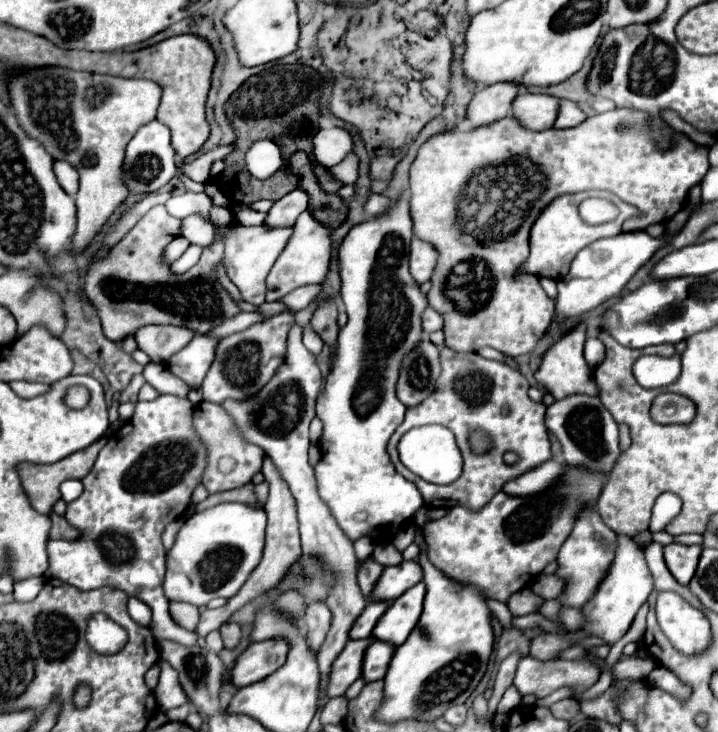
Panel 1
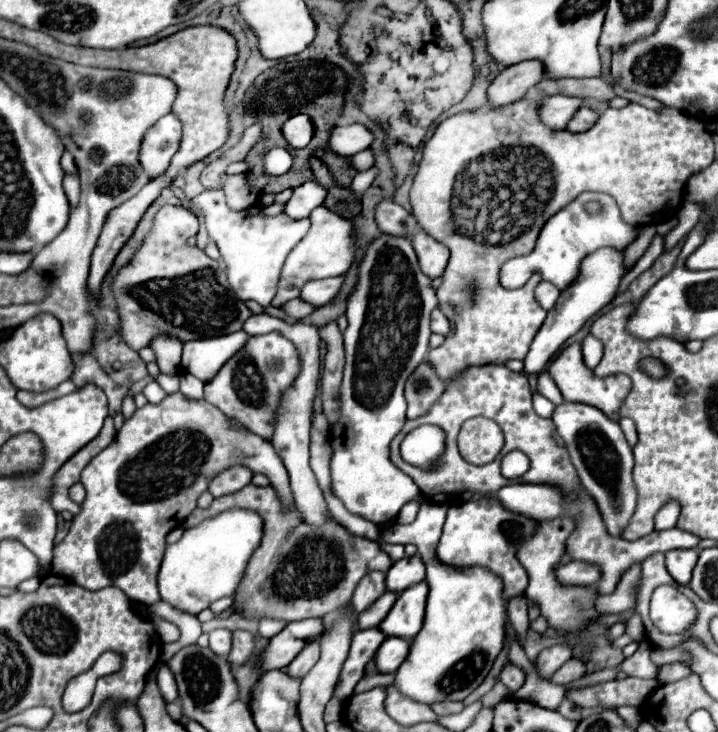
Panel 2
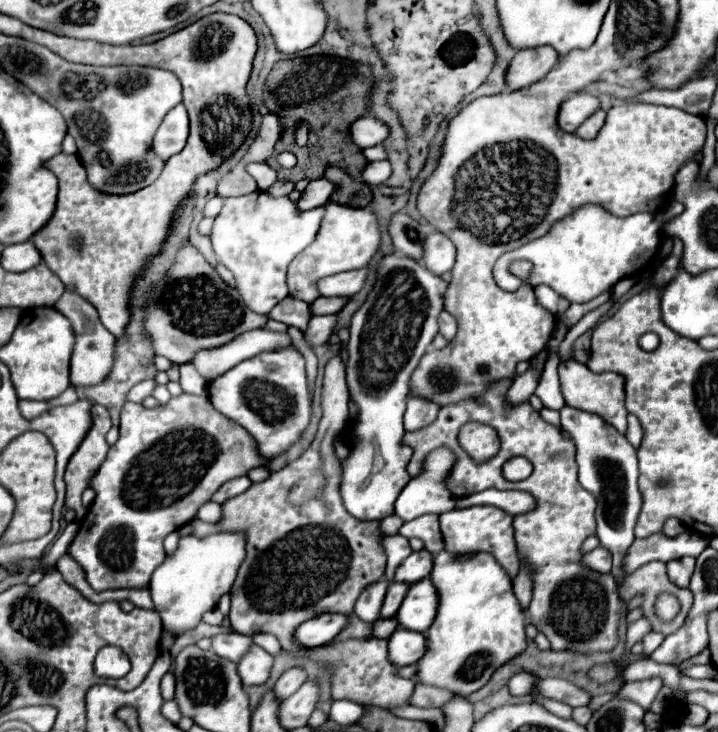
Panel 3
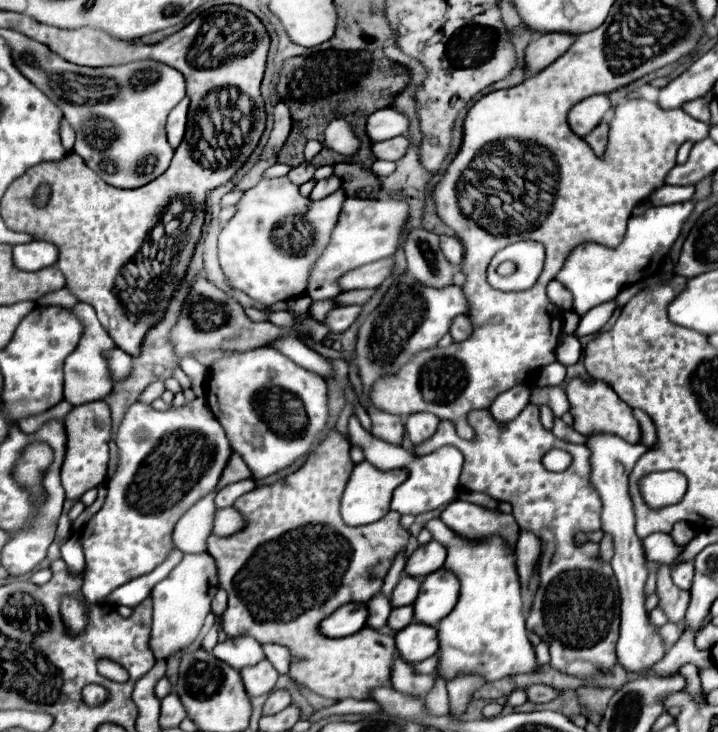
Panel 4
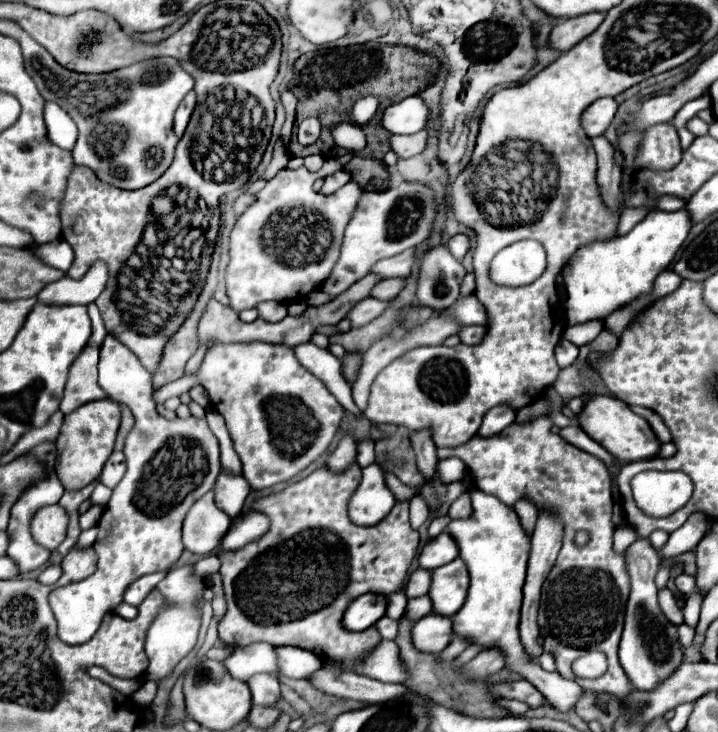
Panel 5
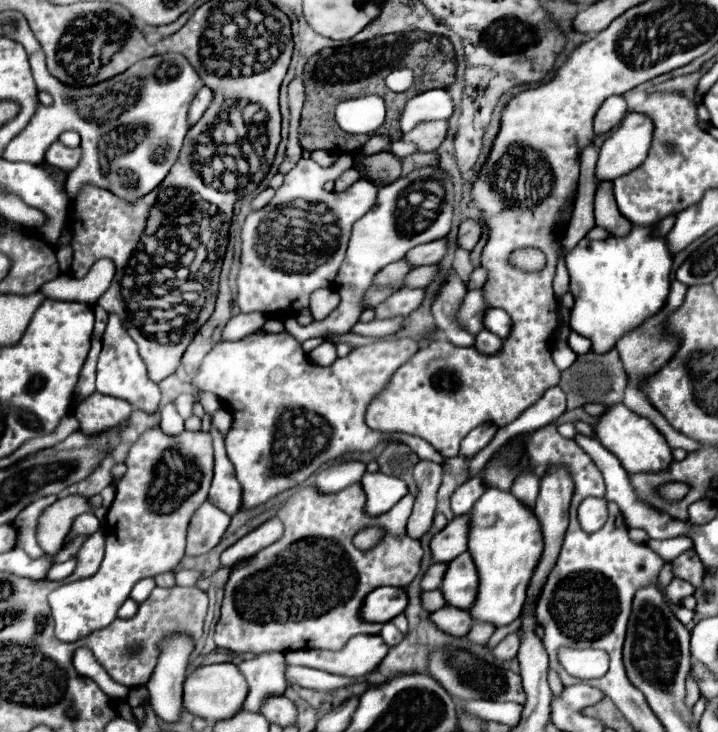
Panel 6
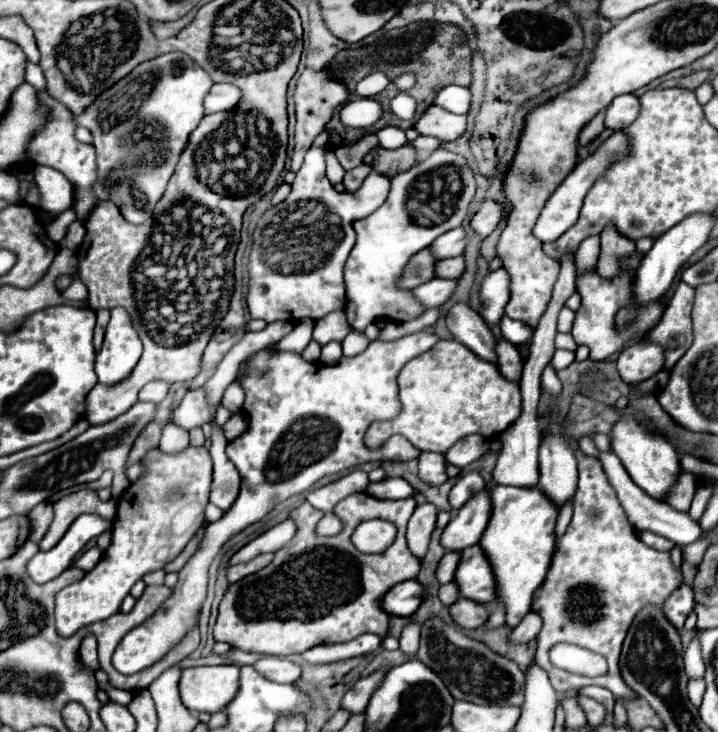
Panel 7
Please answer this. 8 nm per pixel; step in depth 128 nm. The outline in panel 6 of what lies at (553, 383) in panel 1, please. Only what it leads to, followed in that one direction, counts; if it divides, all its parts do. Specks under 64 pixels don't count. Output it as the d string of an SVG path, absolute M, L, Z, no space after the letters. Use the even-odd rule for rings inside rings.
M624 404L610 406L608 412L600 416L600 422L596 424L596 436L604 448L608 448L612 454L618 456L628 474L662 472L668 470L672 462L672 448L668 446L664 436L650 424L650 420L624 408Z

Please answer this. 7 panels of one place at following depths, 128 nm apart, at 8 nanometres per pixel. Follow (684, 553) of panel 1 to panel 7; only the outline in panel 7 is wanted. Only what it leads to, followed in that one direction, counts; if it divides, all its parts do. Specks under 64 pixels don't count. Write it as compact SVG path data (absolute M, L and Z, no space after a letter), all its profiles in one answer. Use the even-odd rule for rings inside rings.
M682 584L664 604L664 616L668 616L668 622L676 626L678 632L682 632L684 628L684 620L688 618L688 614L694 608L694 592L692 588L688 588L686 584Z

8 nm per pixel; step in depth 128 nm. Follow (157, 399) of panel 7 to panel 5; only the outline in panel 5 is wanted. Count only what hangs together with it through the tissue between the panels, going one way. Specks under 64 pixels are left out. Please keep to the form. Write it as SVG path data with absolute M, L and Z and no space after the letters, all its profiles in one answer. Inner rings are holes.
M106 334L102 350L100 350L100 364L98 364L98 384L100 388L112 398L114 402L126 404L134 418L136 424L130 430L124 446L124 456L126 456L126 474L120 480L120 484L114 488L110 502L104 508L104 514L98 522L100 534L94 542L94 548L98 552L98 568L92 576L88 576L82 582L68 584L62 588L56 588L50 592L50 608L58 620L58 638L68 644L84 644L88 642L94 632L98 630L102 618L112 612L124 596L124 590L138 580L144 574L152 572L162 572L170 570L174 562L180 558L184 552L182 544L182 522L190 506L202 498L206 492L212 490L216 476L220 474L220 450L218 450L218 440L208 428L206 420L190 418L190 420L166 420L156 412L154 402L152 376L150 372L140 364L138 356L130 352L120 340L116 340L112 334Z

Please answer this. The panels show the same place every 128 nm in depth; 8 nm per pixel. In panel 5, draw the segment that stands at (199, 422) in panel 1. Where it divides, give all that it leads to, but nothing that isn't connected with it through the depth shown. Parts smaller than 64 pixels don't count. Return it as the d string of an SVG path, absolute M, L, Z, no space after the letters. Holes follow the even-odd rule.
M222 468L214 486L216 506L224 510L230 518L236 518L242 512L242 506L248 494L250 494L250 484L242 476L234 476Z

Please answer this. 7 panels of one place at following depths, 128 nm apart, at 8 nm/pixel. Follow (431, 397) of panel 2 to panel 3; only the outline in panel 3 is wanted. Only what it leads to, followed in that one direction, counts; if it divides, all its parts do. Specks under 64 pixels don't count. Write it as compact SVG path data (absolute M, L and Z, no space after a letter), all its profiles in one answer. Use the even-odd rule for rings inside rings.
M408 398L408 408L404 414L404 428L408 432L416 432L420 428L426 428L428 424L432 424L432 420L436 420L440 406L422 400L422 398Z

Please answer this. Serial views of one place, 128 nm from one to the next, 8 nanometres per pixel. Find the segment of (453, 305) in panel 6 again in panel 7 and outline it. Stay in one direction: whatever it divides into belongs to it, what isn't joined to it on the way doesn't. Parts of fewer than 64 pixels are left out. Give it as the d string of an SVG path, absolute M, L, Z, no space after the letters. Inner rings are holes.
M456 304L446 316L446 326L458 342L470 348L476 356L496 364L496 338L486 322L470 310L468 304Z

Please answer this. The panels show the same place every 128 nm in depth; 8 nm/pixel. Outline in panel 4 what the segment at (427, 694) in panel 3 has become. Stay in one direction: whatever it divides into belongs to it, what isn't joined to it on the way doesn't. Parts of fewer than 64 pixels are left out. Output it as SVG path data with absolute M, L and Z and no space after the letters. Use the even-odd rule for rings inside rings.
M396 656L396 664L392 664L392 686L400 692L426 696L434 686L434 676L414 672L414 666Z

